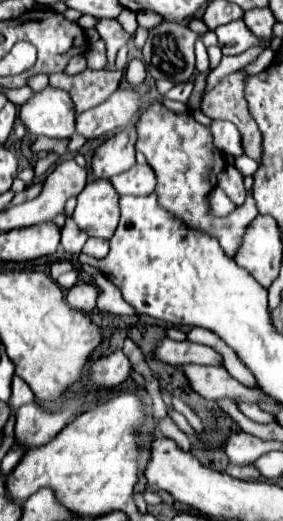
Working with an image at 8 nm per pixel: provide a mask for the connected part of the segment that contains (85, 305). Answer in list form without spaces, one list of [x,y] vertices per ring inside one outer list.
[[[77,282],[73,288],[67,290],[65,300],[75,310],[93,312],[96,309],[97,288],[87,282]]]

